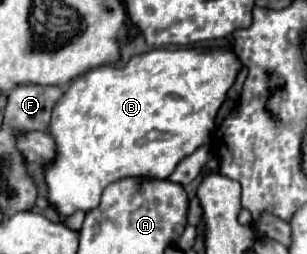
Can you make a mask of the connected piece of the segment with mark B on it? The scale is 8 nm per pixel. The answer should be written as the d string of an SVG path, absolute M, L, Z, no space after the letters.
M179 47L179 49L153 49L153 51L147 51L143 55L135 55L127 65L121 65L121 67L113 67L113 65L97 67L97 69L91 69L91 71L79 75L63 91L63 97L55 103L55 109L53 109L49 125L47 125L47 135L51 135L53 141L55 141L55 157L45 167L45 183L47 183L47 201L49 201L49 205L59 215L73 215L75 211L87 213L87 211L99 207L101 193L109 183L115 183L115 181L127 179L127 177L139 179L143 175L147 175L151 179L167 179L173 173L173 169L179 165L179 161L183 161L197 147L207 143L207 135L215 129L215 115L217 115L221 103L225 101L225 95L227 95L229 87L233 85L239 71L241 71L241 61L231 49L183 49L183 47Z

